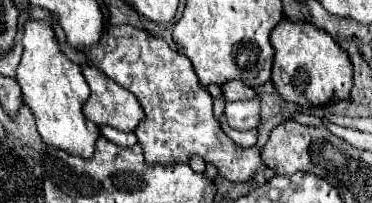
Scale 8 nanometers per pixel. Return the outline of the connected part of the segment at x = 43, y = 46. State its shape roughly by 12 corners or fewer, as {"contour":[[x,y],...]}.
{"contour":[[54,17],[28,19],[16,81],[44,143],[88,159],[90,87]]}

